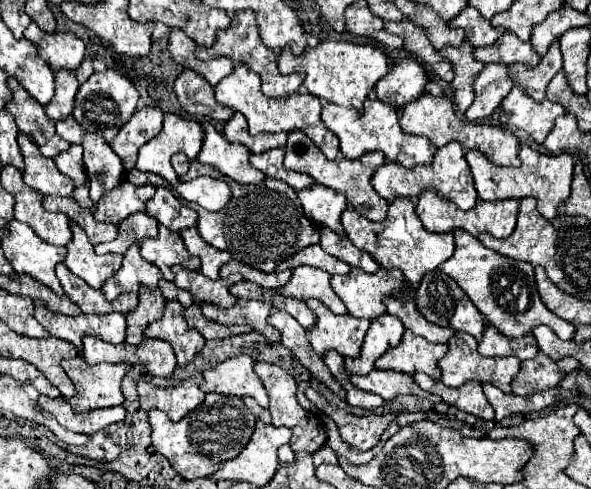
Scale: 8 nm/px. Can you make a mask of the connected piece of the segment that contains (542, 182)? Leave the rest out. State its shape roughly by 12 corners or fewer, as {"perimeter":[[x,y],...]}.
{"perimeter":[[521,144],[507,168],[467,150],[481,200],[533,196],[547,220],[571,192],[573,156]]}

